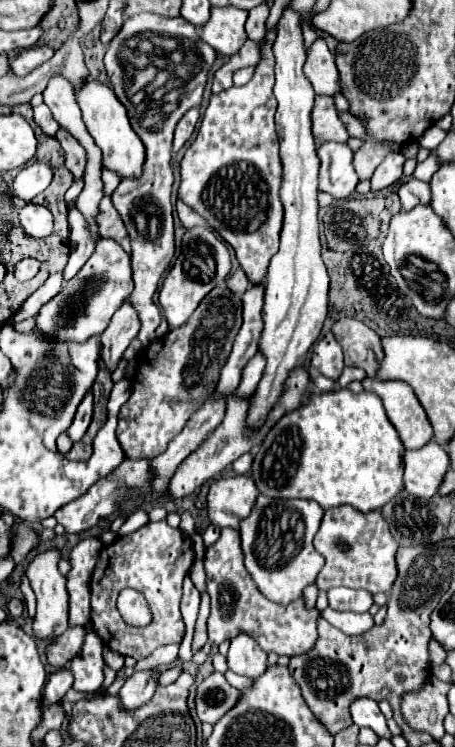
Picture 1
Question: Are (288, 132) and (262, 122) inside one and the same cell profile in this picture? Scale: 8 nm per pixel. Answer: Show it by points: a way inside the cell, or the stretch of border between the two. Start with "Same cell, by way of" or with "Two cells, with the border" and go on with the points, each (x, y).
Two cells, with the border (284, 212), (284, 206), (280, 197), (282, 160), (274, 119), (278, 102), (273, 90), (276, 64), (272, 51), (273, 44)

